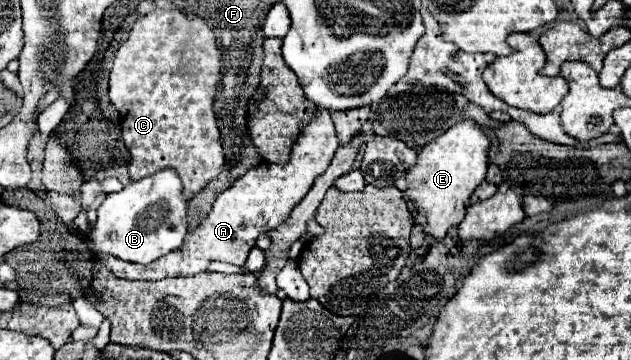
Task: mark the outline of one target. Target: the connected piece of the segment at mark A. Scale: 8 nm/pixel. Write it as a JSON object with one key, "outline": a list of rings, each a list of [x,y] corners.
{"outline":[[[317,107],[313,123],[309,123],[309,127],[305,127],[305,131],[301,131],[301,135],[297,137],[297,143],[293,143],[289,163],[275,165],[275,163],[263,161],[257,167],[249,169],[239,179],[235,179],[229,189],[219,193],[207,217],[191,233],[185,235],[183,247],[167,253],[165,257],[149,265],[127,263],[111,255],[99,255],[99,253],[97,257],[117,277],[143,279],[143,281],[159,281],[159,279],[177,277],[177,275],[197,275],[201,271],[207,271],[207,265],[211,261],[225,261],[225,263],[243,267],[249,257],[249,251],[255,247],[257,237],[277,227],[289,217],[293,207],[307,195],[313,181],[329,167],[337,147],[339,147],[339,139],[335,135],[329,111],[325,111],[323,107]]]}

